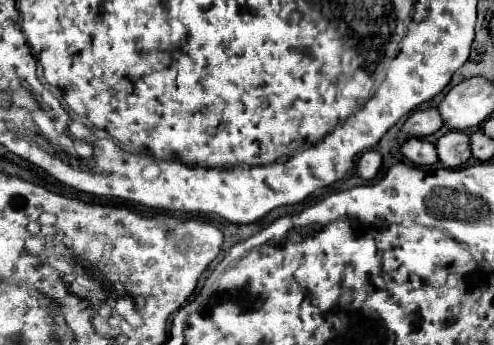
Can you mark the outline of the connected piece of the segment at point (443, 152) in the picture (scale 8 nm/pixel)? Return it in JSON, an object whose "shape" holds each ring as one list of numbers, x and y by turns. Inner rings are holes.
{"shape":[[460,130,448,132,448,134,438,138,436,150,438,150,440,162,444,166,458,168,458,166,466,164,470,160,470,156,472,156,472,152,470,152,470,136,460,132]]}

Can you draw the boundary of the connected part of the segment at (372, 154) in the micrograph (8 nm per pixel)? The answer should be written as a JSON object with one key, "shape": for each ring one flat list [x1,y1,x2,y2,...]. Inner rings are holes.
{"shape":[[368,150,368,152,364,152,360,156,358,166,356,166,356,172,358,172,360,178,372,180,378,174,380,166,382,166,382,154,378,150]]}

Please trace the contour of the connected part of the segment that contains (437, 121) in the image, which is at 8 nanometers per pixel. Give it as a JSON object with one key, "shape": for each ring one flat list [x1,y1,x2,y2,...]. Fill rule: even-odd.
{"shape":[[424,108,424,110,414,110,408,120,402,126,402,132,408,136,430,136,436,130,442,128,442,116,438,108]]}

